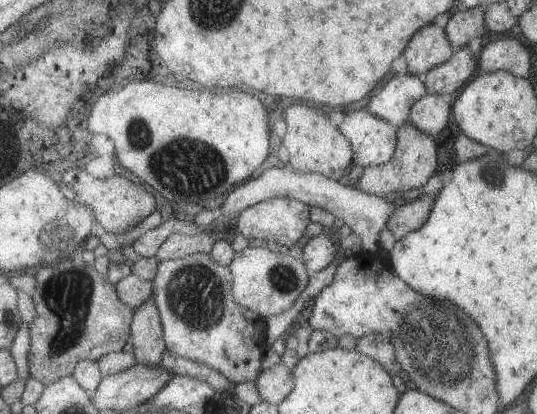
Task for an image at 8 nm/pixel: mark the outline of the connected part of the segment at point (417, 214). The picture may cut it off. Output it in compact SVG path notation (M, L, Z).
M423 195L421 199L402 201L396 212L388 219L386 227L396 240L405 237L409 232L423 227L431 213L435 196Z

